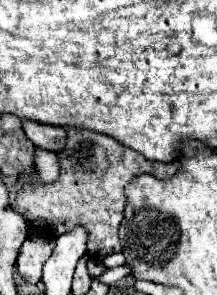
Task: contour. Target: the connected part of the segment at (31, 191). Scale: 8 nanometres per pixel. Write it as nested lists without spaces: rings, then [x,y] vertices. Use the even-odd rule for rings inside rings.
[[[69,128],[67,136],[67,146],[59,152],[59,180],[55,184],[43,184],[37,176],[27,182],[23,190],[17,192],[17,212],[27,222],[35,222],[37,218],[49,220],[51,238],[57,238],[59,234],[65,234],[75,226],[85,226],[89,232],[87,254],[95,260],[101,260],[113,252],[121,252],[117,230],[125,210],[125,184],[143,172],[155,174],[157,178],[171,178],[179,170],[179,164],[151,162],[139,152],[113,140],[111,136],[103,136],[97,132]]]

